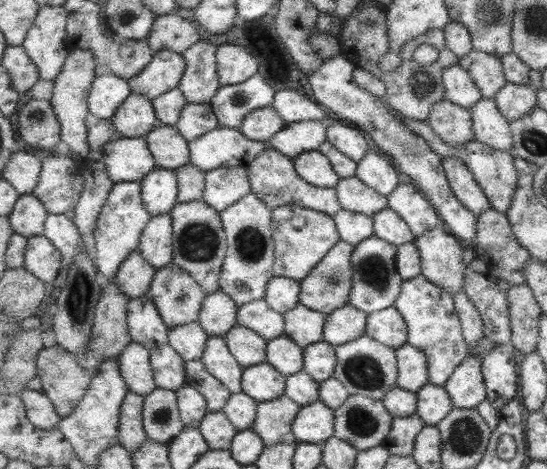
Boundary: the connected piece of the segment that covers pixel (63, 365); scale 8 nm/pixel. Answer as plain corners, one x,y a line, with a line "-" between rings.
110,283
104,287
103,295
96,307
96,321
93,326
92,339
86,353
77,355
66,351
57,343
54,346
43,348
38,355
38,377
42,382
42,391
52,399
56,411
63,417
76,410
80,401
88,393
93,378
99,374
100,365
105,360
119,359
124,349
133,342
129,334
128,303
131,298
120,290
120,287

